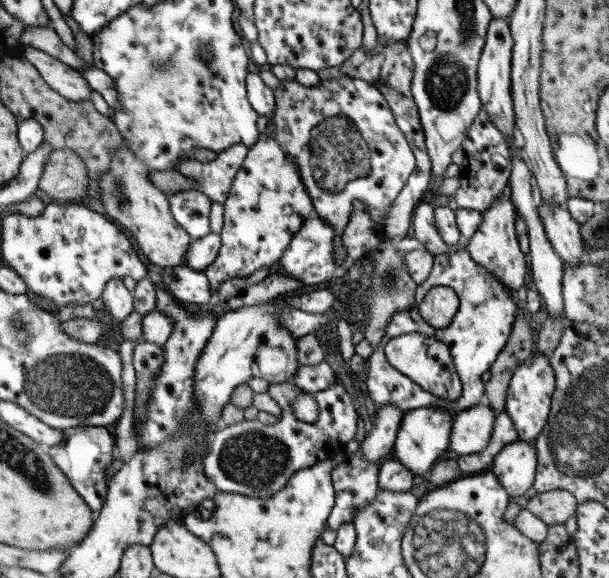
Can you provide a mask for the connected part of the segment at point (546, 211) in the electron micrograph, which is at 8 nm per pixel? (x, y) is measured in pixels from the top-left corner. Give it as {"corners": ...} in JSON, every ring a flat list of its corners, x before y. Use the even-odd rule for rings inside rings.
{"corners":[[540,198,538,202,540,220,556,254,568,266,577,267,586,262,587,254,583,250,579,224,572,218,569,210,565,206,541,202]]}

